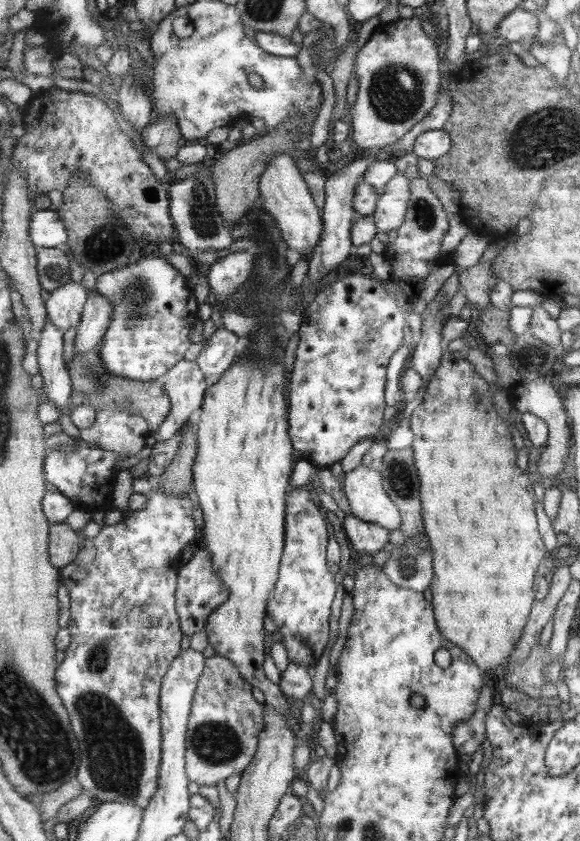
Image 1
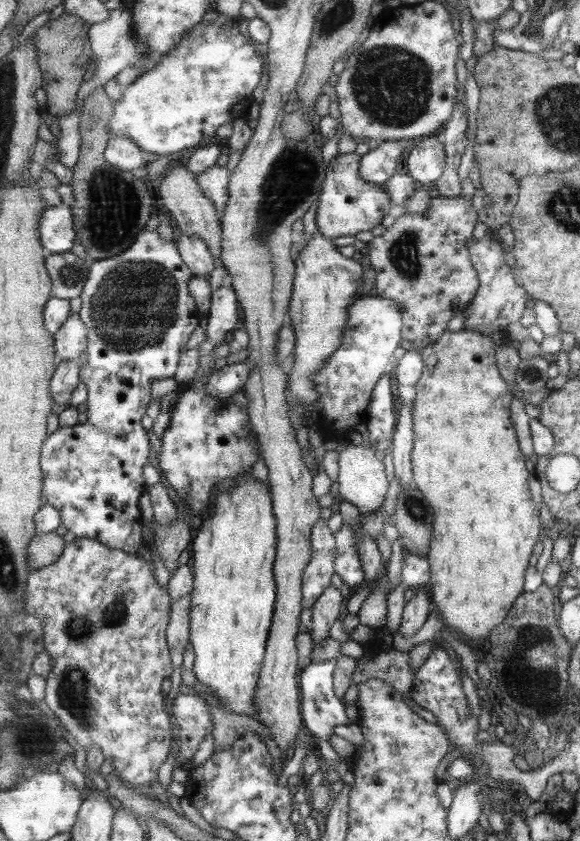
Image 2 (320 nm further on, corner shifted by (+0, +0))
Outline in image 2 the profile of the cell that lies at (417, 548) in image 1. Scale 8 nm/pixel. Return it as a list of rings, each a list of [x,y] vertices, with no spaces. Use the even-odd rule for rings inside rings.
[[[421,587],[416,588],[414,597],[405,602],[402,607],[401,623],[397,628],[397,633],[401,633],[404,637],[414,635],[427,620],[427,615],[432,608],[427,593]]]

